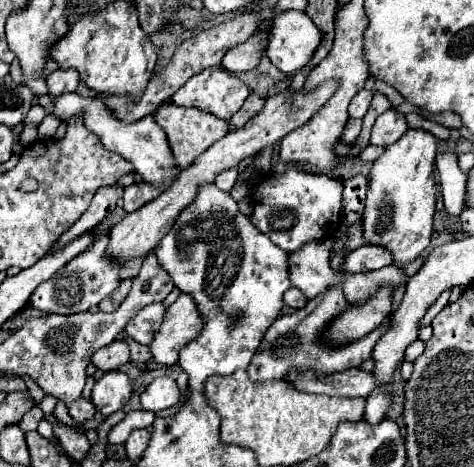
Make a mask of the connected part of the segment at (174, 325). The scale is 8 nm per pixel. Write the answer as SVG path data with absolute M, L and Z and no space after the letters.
M182 292L178 300L168 306L164 322L150 344L154 360L160 364L176 364L180 348L192 342L192 338L198 338L202 326L202 314L198 312L196 302Z

